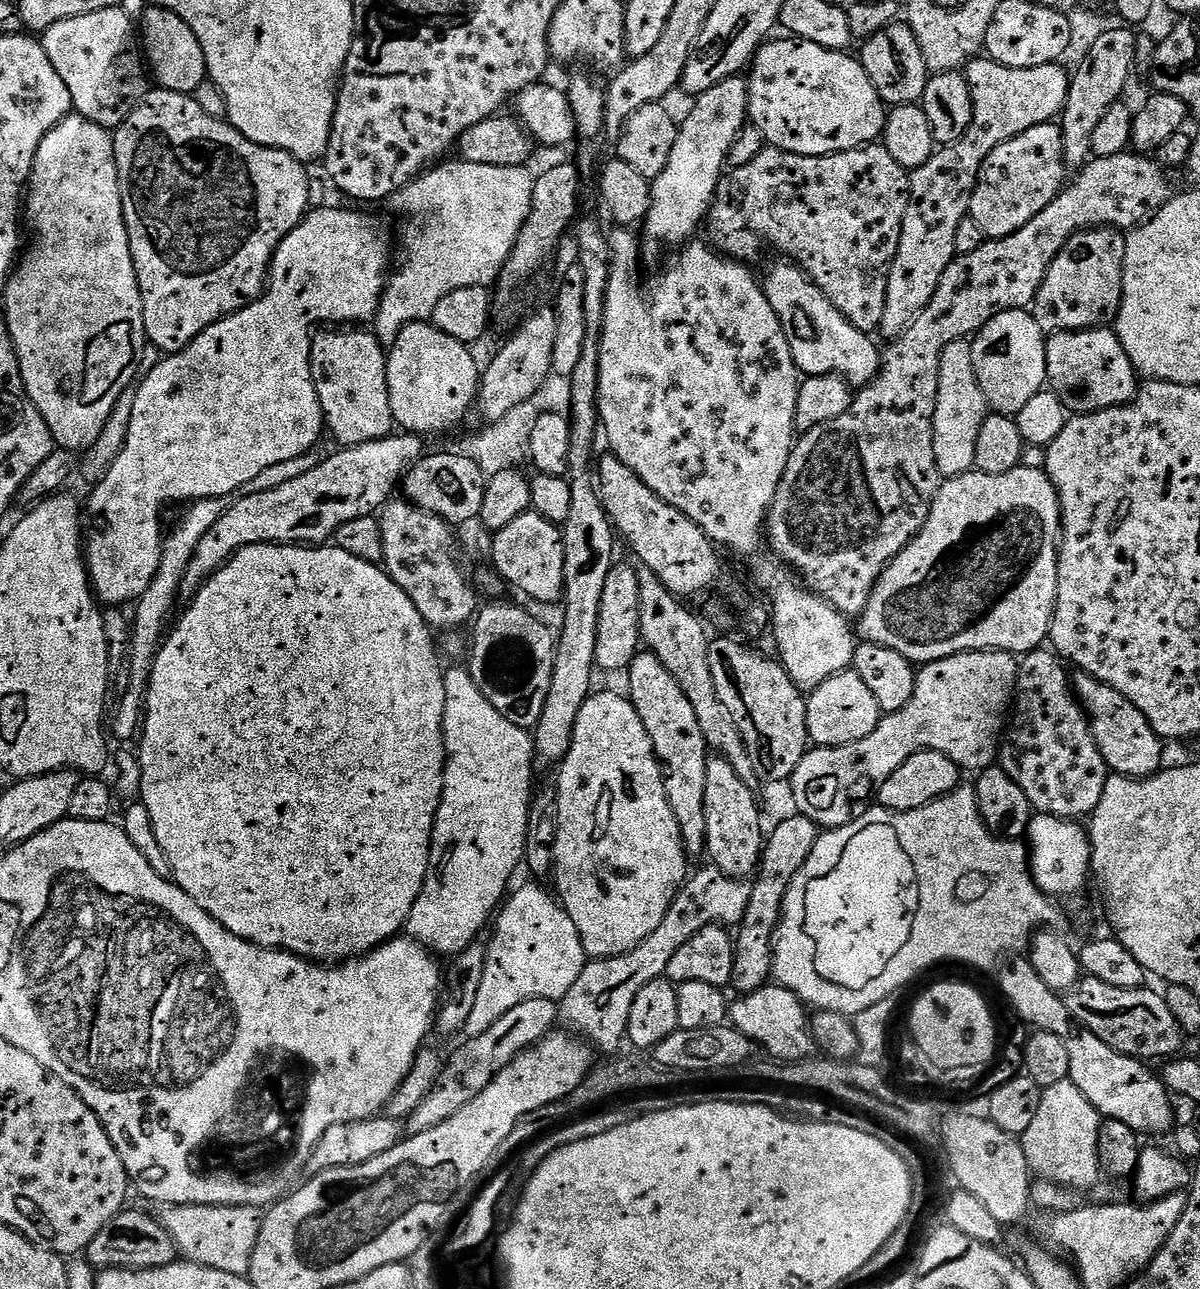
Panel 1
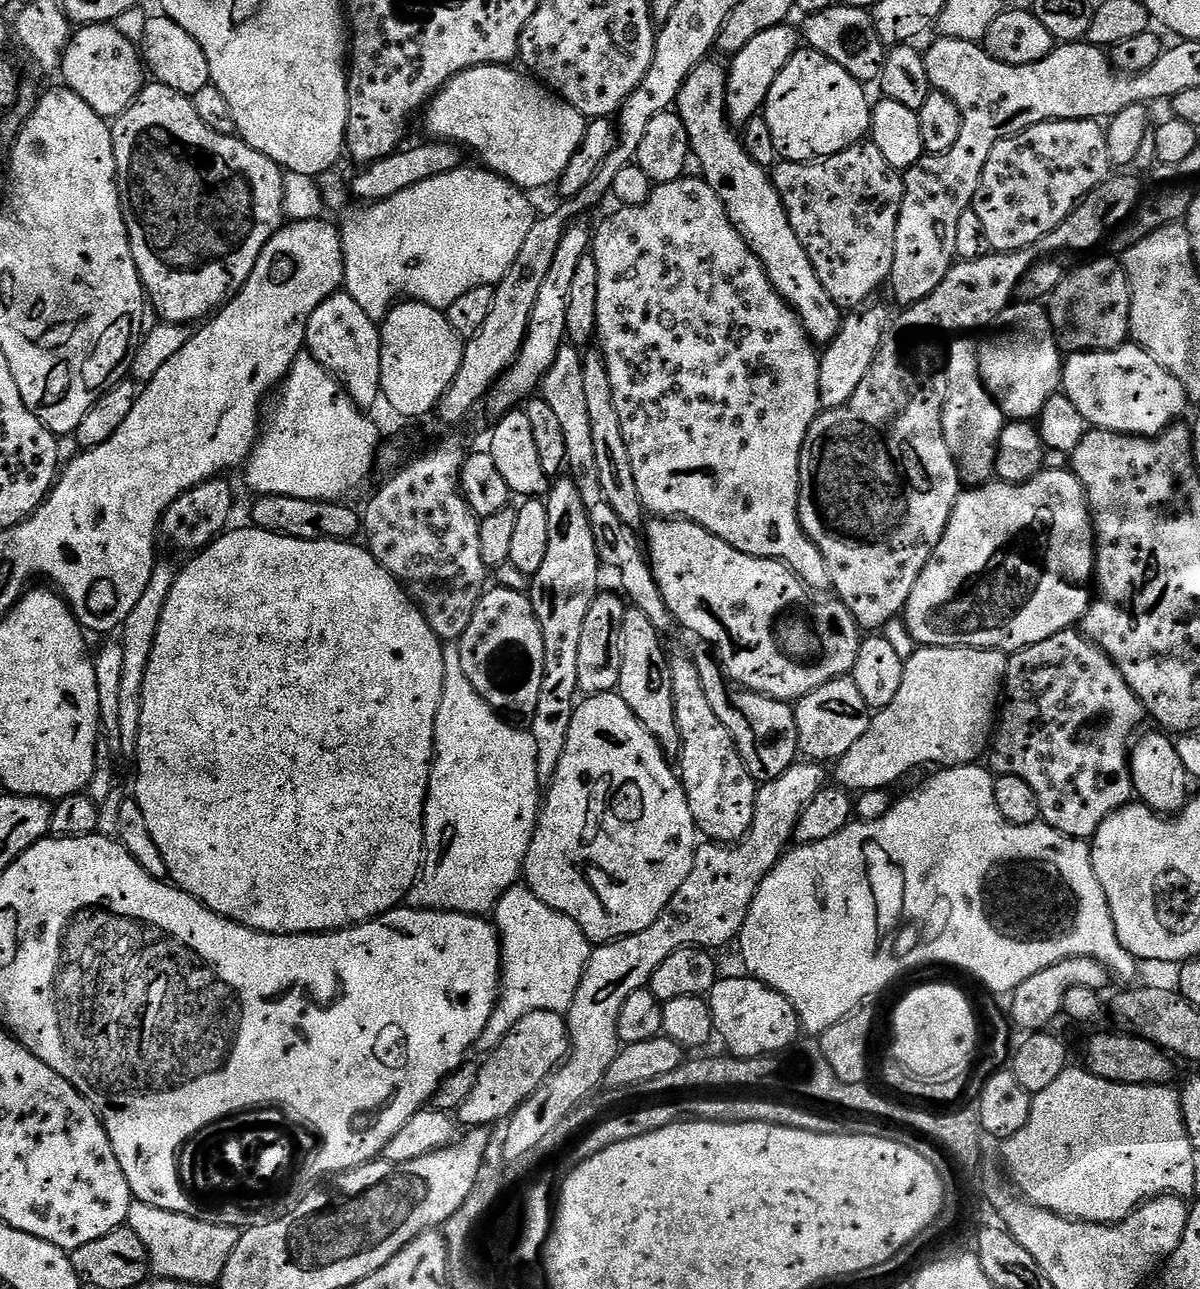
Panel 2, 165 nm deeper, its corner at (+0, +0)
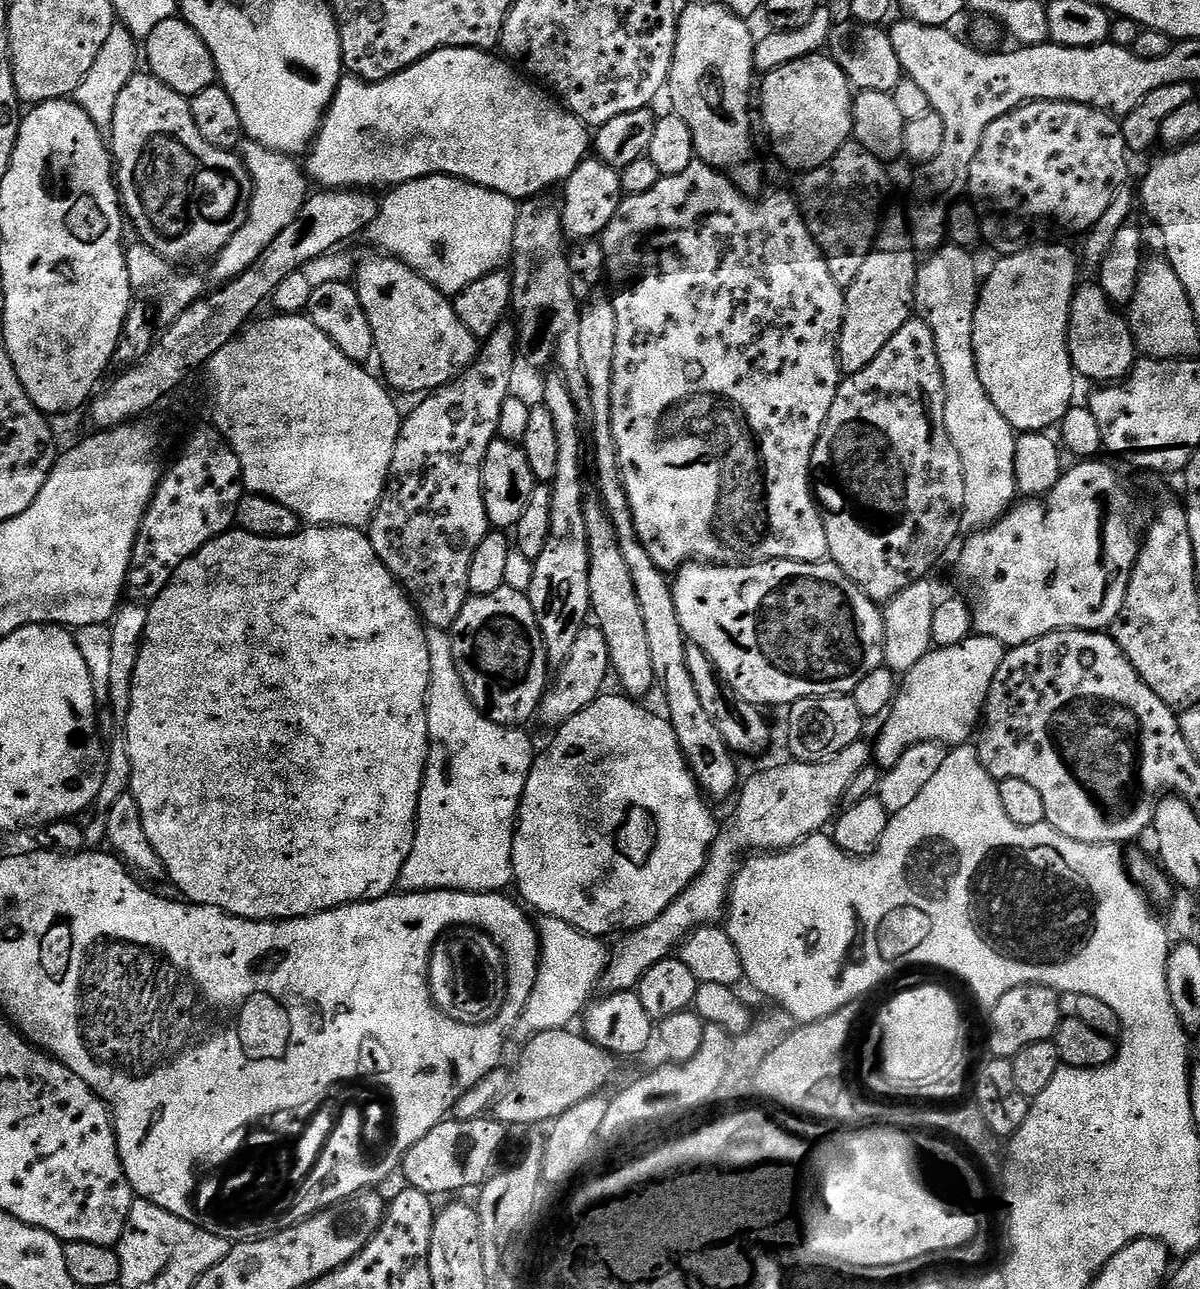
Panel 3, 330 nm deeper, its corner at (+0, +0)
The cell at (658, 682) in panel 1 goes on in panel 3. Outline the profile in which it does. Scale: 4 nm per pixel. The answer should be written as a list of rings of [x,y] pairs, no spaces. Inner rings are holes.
[[[596,498],[585,499],[586,534],[590,558],[590,602],[595,627],[606,634],[610,646],[612,672],[620,675],[620,684],[632,698],[644,698],[651,688],[657,687],[654,658],[650,658],[650,642],[646,642],[646,625],[642,623],[642,606],[638,606],[638,594],[634,594],[634,578],[630,578],[630,566],[622,559],[620,539],[616,536],[608,512]]]

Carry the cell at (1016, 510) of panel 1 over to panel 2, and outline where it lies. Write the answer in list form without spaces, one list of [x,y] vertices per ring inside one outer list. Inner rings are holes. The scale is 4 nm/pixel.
[[[1044,468],[1033,480],[1028,480],[1025,484],[989,482],[983,486],[972,486],[961,491],[934,554],[930,554],[928,564],[922,570],[918,582],[914,582],[914,590],[910,590],[910,598],[904,607],[902,621],[916,646],[925,648],[995,648],[1005,654],[1020,652],[1023,648],[1034,646],[1054,634],[1067,632],[1083,621],[1084,615],[1088,612],[1088,605],[1094,599],[1090,585],[1094,580],[1095,562],[1096,550],[1092,530],[1092,513],[1088,510],[1088,500],[1084,496],[1084,488],[1068,468],[1062,470]]]

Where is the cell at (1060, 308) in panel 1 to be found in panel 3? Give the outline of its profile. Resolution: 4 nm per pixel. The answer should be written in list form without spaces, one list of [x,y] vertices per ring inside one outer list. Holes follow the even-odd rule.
[[[1081,283],[1072,296],[1068,319],[1068,353],[1077,377],[1093,380],[1093,385],[1115,384],[1131,373],[1138,359],[1136,339],[1123,315],[1102,294],[1099,283]]]

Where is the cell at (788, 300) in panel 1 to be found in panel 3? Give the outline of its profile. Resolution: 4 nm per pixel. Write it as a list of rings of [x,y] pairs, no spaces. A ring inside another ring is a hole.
[[[720,2],[688,4],[685,8],[683,5],[678,12],[676,45],[666,96],[672,99],[674,115],[690,126],[699,160],[729,176],[740,191],[756,194],[765,185],[763,166],[752,160],[757,159],[758,153],[752,146],[748,95],[754,92],[752,59],[756,40],[748,24],[745,17],[735,16]]]

